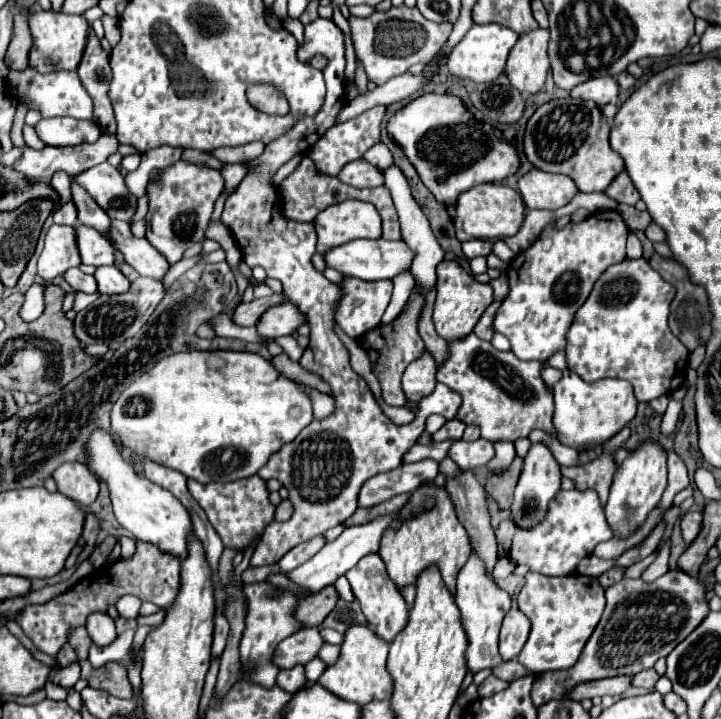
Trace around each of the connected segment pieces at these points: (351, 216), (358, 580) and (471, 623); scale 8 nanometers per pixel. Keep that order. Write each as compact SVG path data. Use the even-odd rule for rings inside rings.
M341 201L335 205L329 205L325 211L321 211L315 221L317 229L317 253L325 255L329 249L345 245L353 239L379 239L381 237L381 217L377 209L365 201Z
M377 553L363 557L353 569L349 569L345 573L345 577L349 579L353 593L355 593L357 601L361 603L361 611L363 611L367 623L371 625L371 629L375 631L375 635L381 637L383 641L391 643L391 639L397 633L401 633L401 629L405 629L407 617L409 617L409 609L405 605L403 595L399 593L399 589L395 587L395 583L389 579L381 557Z
M471 553L469 561L465 563L465 567L459 571L457 575L457 595L455 595L455 603L461 611L461 623L467 635L467 651L465 651L465 665L467 669L473 671L481 671L485 667L493 667L501 663L499 651L497 651L497 641L499 641L499 627L501 621L505 617L505 613L511 609L511 597L507 591L499 589L487 575L485 575L485 563ZM479 655L485 655L485 659L477 659Z

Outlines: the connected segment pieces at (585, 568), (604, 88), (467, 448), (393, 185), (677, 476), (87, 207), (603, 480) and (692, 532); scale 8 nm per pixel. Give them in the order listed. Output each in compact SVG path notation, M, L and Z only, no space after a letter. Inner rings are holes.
M589 555L585 561L581 561L581 563L577 565L577 571L579 571L581 575L595 575L595 577L599 577L599 575L605 573L607 569L611 569L613 565L615 565L615 561L603 561L603 559L595 557L595 555Z
M595 77L595 79L589 79L581 85L577 85L571 91L571 97L587 99L587 101L593 101L595 105L603 107L607 103L617 103L619 93L621 93L619 83L613 77Z
M463 439L455 441L449 449L449 457L461 467L461 469L479 469L485 467L487 461L493 459L493 443L485 439L477 439L473 443L467 443Z
M389 167L383 171L385 175L385 185L387 189L391 191L391 197L395 201L395 207L397 207L397 213L399 213L399 223L401 223L401 239L411 247L415 249L415 259L413 259L413 265L411 265L411 275L415 279L415 291L419 295L431 291L435 287L435 269L437 269L437 263L443 261L443 249L441 245L437 243L431 227L429 227L429 221L423 213L423 209L419 207L419 203L413 199L411 195L411 189L409 189L409 183L405 179L405 175L401 173L399 167Z
M669 451L669 483L667 483L667 489L663 493L663 499L661 499L661 507L669 507L673 503L673 497L685 489L689 485L689 477L687 477L687 467L685 463L681 461L681 457L675 453L675 451Z
M71 177L71 199L77 207L79 213L79 221L83 225L95 227L99 233L107 233L109 231L109 223L111 219L107 217L107 213L97 205L97 201L93 201L93 197L89 197L89 193L85 193L85 189L81 189L81 185L75 185L73 177Z
M623 427L619 433L615 433L607 443L605 451L599 459L581 465L581 467L561 467L563 477L569 477L575 483L575 489L593 489L601 497L601 505L605 507L609 487L613 481L613 475L617 471L617 465L613 461L615 451L621 447L623 441L629 439L629 427Z
M691 511L683 517L681 521L681 531L683 531L683 539L687 545L691 545L695 541L695 537L701 531L701 523L703 523L703 515L699 511Z

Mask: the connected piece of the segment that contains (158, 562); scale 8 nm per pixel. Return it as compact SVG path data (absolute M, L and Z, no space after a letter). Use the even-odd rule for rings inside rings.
M137 541L137 553L133 559L121 559L109 569L99 569L81 579L75 587L65 591L63 595L53 597L51 601L43 605L29 605L23 609L21 617L17 617L17 623L23 627L25 635L47 655L55 657L61 645L67 641L69 629L75 629L79 625L85 625L85 619L89 613L95 611L107 611L107 605L115 605L115 601L121 595L137 595L141 601L151 601L159 607L169 607L177 599L177 593L181 589L181 565L177 565L179 559L161 553L157 547L149 543Z

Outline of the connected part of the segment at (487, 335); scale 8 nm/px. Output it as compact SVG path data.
M493 301L493 303L487 307L487 311L483 313L483 317L479 319L479 323L477 323L477 327L475 327L475 335L477 335L479 339L491 341L491 337L493 337L493 317L495 317L499 305L501 305L501 301Z

